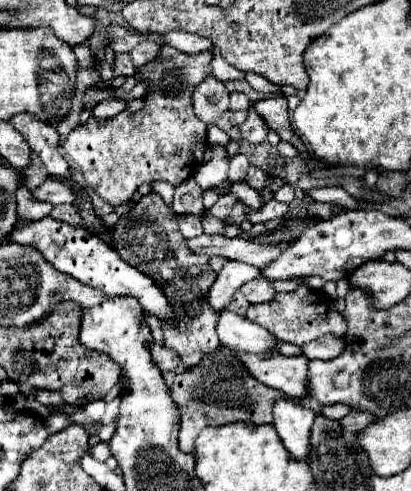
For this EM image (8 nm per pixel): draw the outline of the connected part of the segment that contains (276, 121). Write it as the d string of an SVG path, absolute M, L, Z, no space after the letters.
M270 97L270 99L262 99L254 103L254 109L258 111L258 115L266 121L266 125L270 129L274 129L282 141L292 143L302 155L306 155L306 147L302 143L302 139L294 133L294 129L290 127L290 119L288 119L288 105L284 97Z

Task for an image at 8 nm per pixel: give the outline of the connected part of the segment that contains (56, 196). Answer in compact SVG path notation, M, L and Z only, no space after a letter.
M44 181L42 187L32 191L32 197L36 201L48 201L52 205L60 205L60 203L74 203L76 195L72 193L72 189L60 181Z

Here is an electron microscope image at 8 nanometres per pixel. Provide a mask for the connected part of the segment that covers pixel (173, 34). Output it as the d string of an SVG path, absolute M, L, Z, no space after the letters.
M170 31L170 33L162 35L162 39L166 41L166 45L170 45L182 53L200 53L200 51L208 51L212 47L210 39L204 39L200 35L190 35L188 31Z

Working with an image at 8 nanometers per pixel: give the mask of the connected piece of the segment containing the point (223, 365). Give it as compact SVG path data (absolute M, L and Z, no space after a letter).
M218 347L216 351L202 355L198 365L188 367L182 373L176 373L170 395L180 411L180 449L186 453L194 451L194 441L206 425L224 425L224 423L234 423L234 421L246 421L246 423L256 423L256 425L272 423L272 401L274 397L284 397L282 391L272 391L270 387L258 383L250 375L250 371L242 365L238 355L226 347Z

